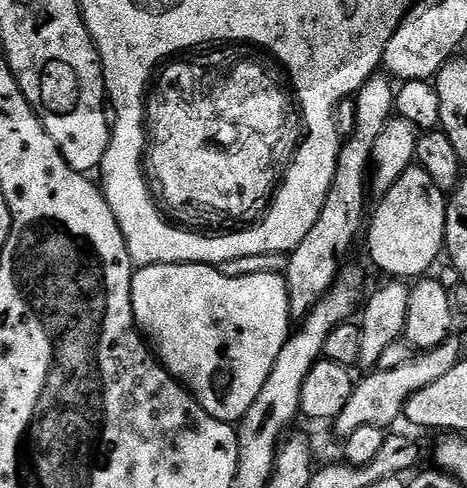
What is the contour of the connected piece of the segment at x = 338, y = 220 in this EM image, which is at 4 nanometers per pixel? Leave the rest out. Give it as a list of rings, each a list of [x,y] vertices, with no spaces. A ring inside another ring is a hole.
[[[378,73],[372,75],[366,83],[357,90],[353,107],[353,132],[347,135],[342,142],[341,152],[335,165],[335,177],[331,181],[331,189],[327,193],[327,201],[323,201],[323,209],[319,209],[319,221],[299,241],[299,245],[291,252],[288,252],[289,264],[283,272],[285,284],[289,290],[289,314],[294,320],[304,320],[305,316],[312,311],[316,305],[333,287],[334,281],[340,275],[342,267],[346,266],[349,250],[353,247],[353,242],[357,239],[357,234],[362,234],[367,223],[367,207],[365,211],[365,197],[367,198],[367,184],[370,182],[372,149],[375,141],[379,138],[379,133],[383,132],[383,127],[387,125],[389,119],[395,115],[394,108],[395,83],[388,74]]]

